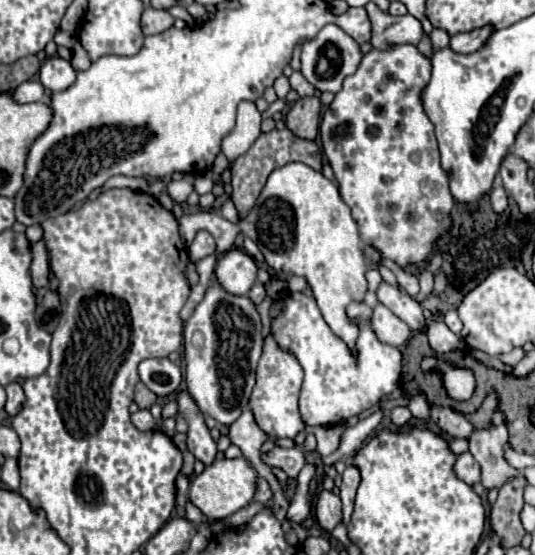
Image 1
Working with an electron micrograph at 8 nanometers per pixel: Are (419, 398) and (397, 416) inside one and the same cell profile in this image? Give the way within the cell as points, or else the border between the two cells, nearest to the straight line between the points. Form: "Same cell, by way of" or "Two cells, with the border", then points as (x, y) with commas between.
Two cells, with the border (408, 407), (413, 416)

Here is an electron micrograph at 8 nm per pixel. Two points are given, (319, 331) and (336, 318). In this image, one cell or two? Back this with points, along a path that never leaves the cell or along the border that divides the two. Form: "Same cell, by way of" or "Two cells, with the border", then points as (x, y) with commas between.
Two cells, with the border (311, 294), (316, 298), (316, 303), (330, 329), (351, 348), (354, 348), (359, 332)

